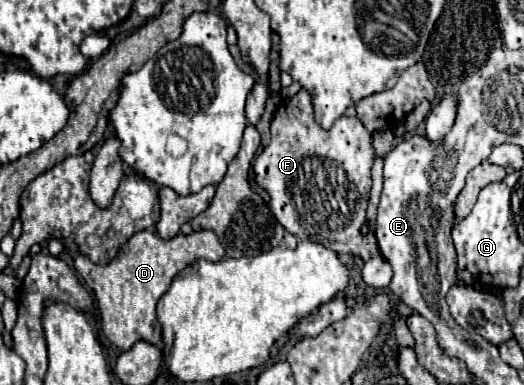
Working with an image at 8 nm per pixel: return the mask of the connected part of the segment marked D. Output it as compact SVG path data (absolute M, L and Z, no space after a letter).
M141 230L133 234L127 240L127 244L121 246L119 254L103 268L93 264L87 256L77 256L75 270L83 276L85 284L91 286L95 292L105 336L119 350L129 350L139 340L149 344L159 344L161 326L155 316L155 306L157 306L157 300L167 292L171 280L191 262L199 258L219 262L223 254L225 250L219 244L215 232L211 230L177 234L171 240L161 240L151 230Z

